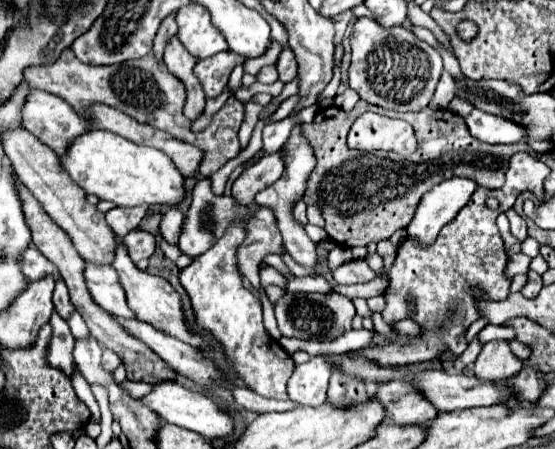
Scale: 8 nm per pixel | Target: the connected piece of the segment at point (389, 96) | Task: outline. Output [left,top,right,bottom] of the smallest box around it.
[350,18,442,112]

